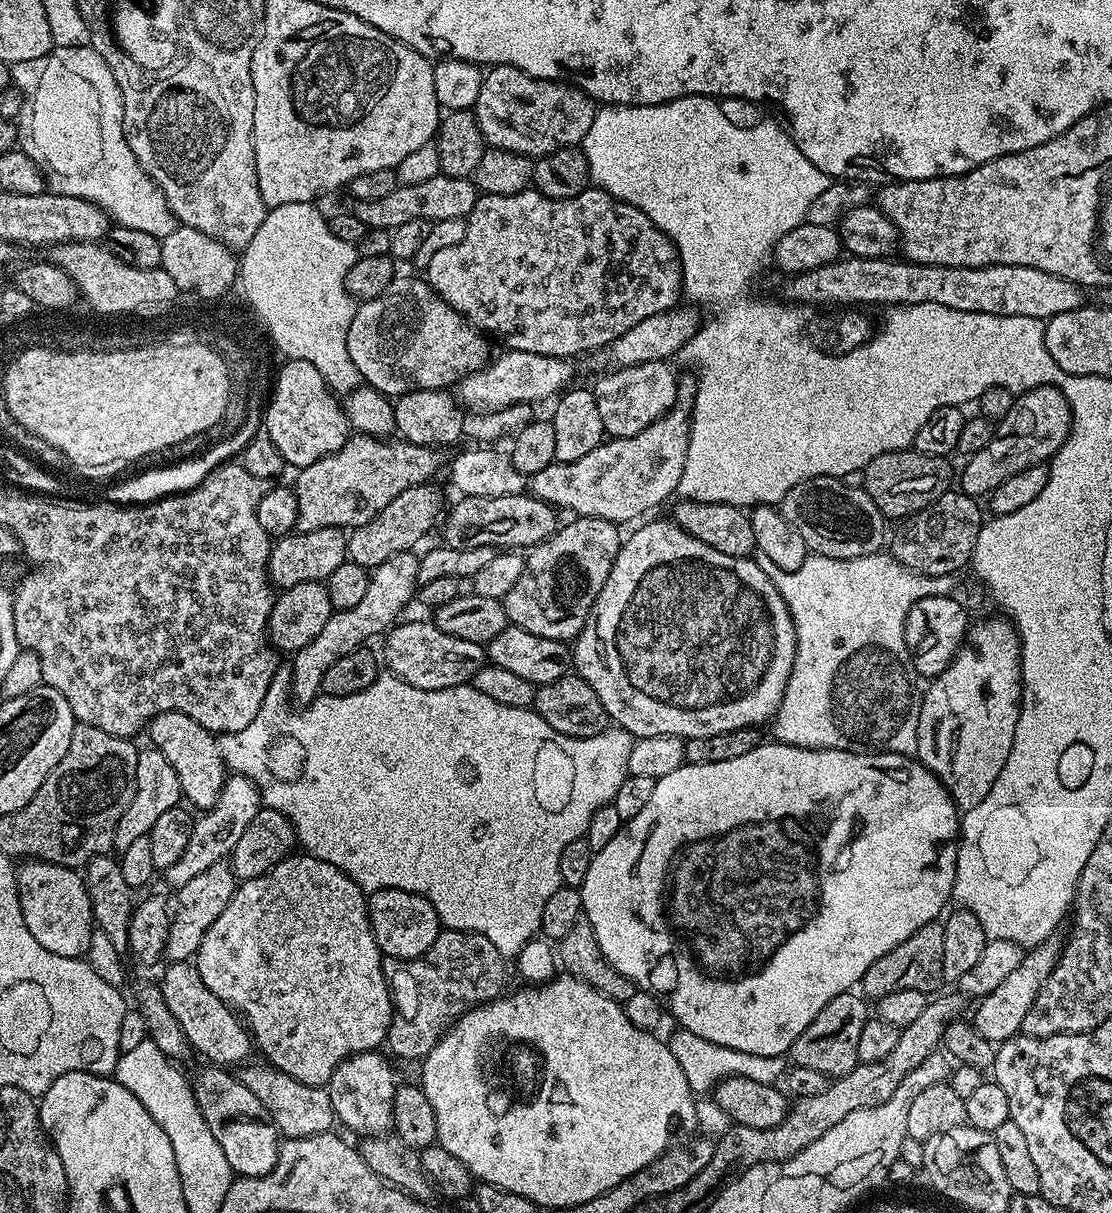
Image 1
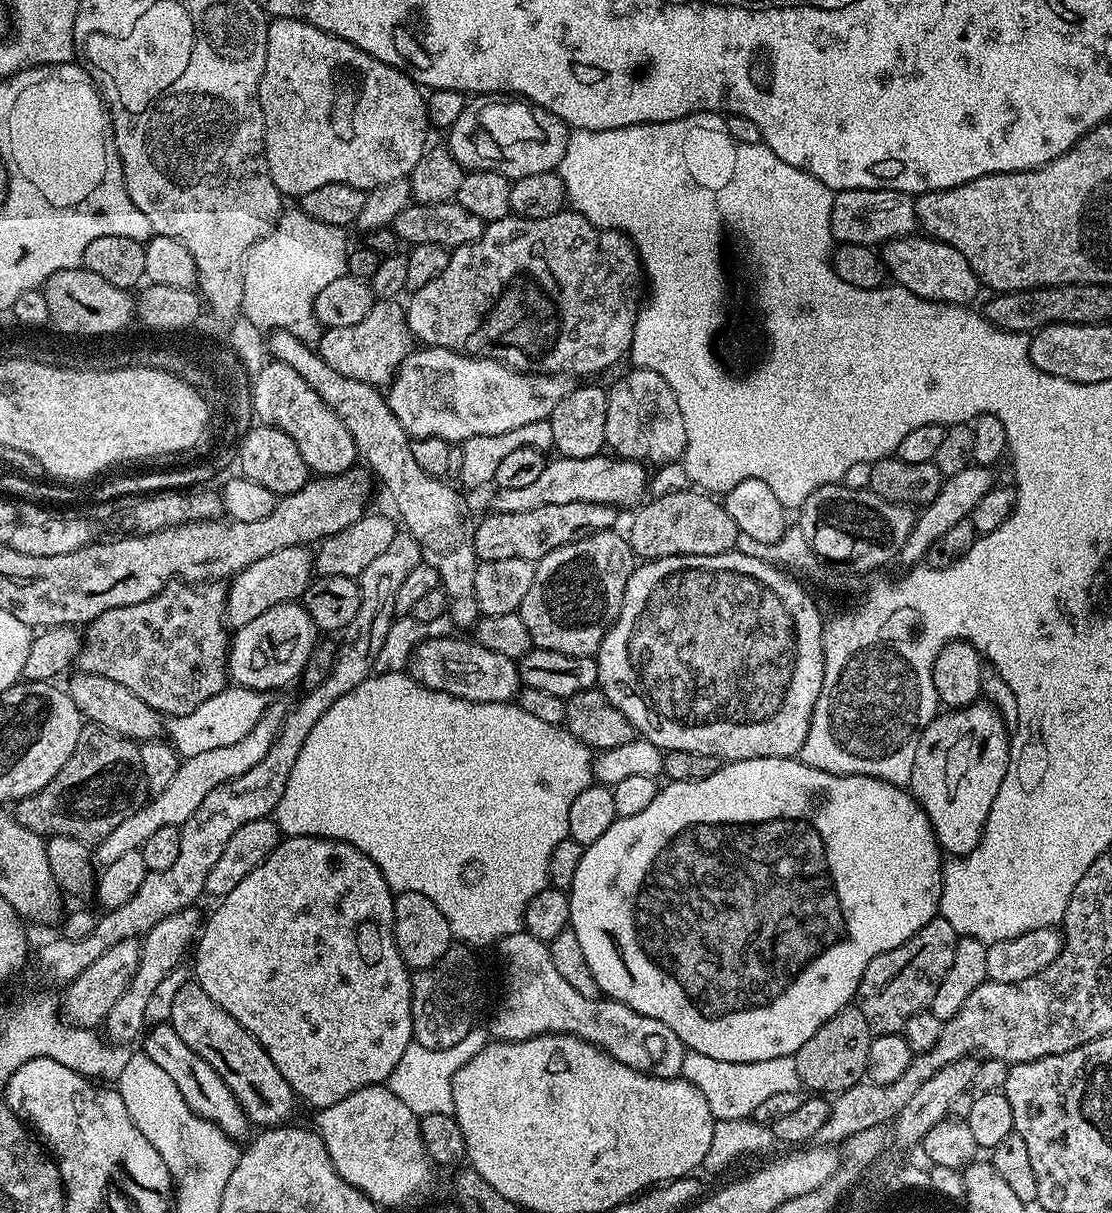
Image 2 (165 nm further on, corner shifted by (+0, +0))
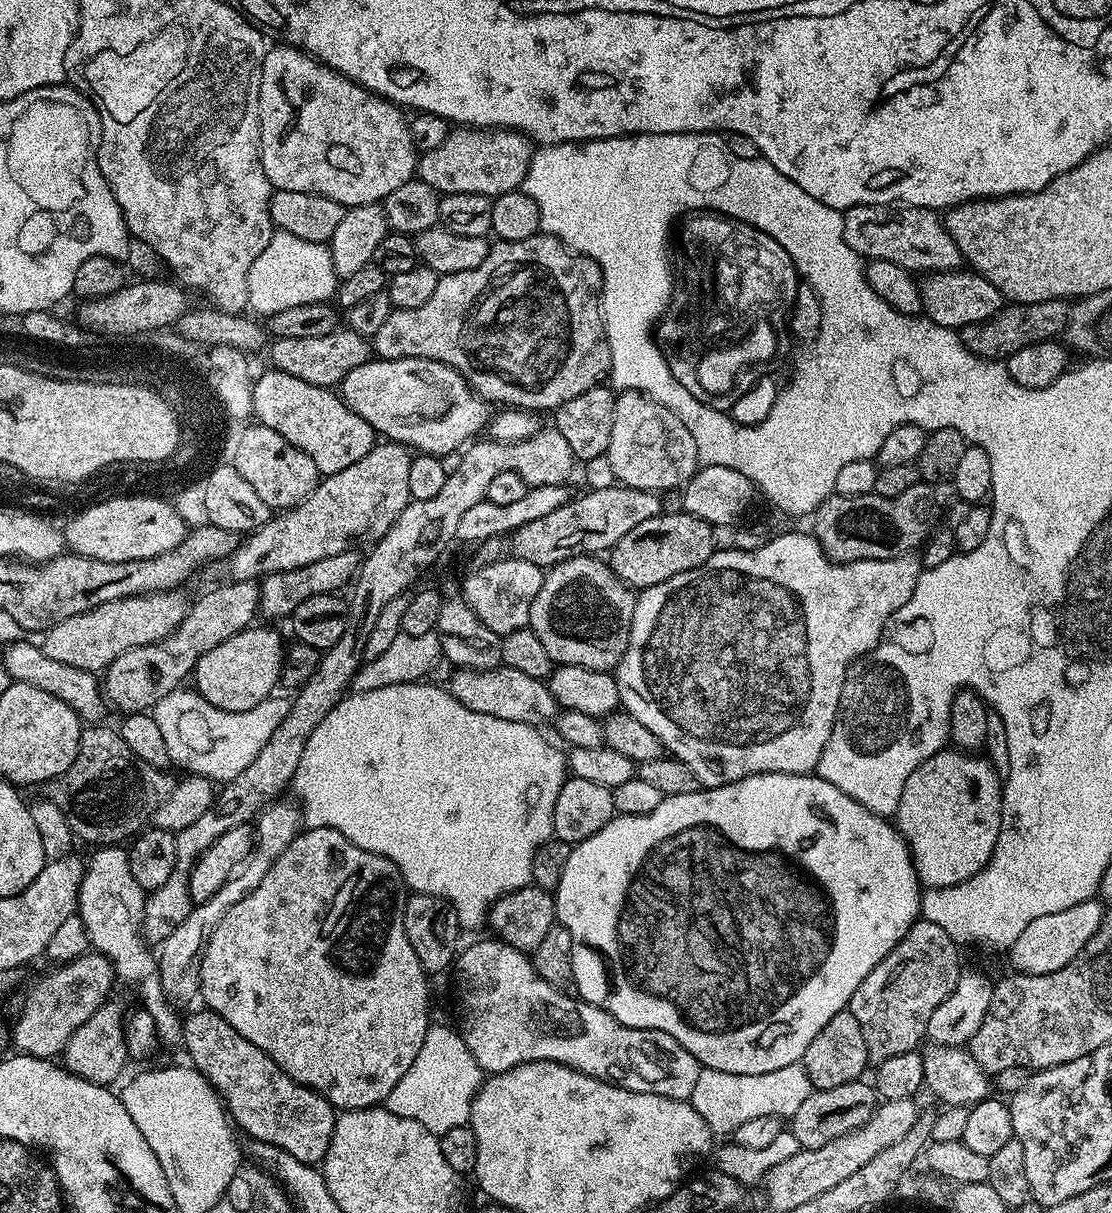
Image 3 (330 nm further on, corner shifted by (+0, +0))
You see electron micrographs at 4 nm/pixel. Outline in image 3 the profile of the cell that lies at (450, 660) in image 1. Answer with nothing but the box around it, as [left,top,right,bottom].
[450,666,558,726]

